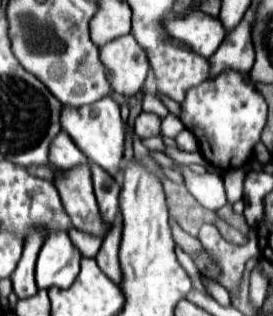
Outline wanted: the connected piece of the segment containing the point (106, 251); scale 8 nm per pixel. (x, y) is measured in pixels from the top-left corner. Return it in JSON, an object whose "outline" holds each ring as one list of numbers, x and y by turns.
{"outline":[[117,212,115,220,113,220,113,228,107,232,107,236,105,236,105,240,103,240,103,246,101,246,99,254,95,256,99,268,101,268,115,284,121,282,121,270,119,270,119,260,117,260,119,242,121,242,121,226,123,226,121,212]]}

